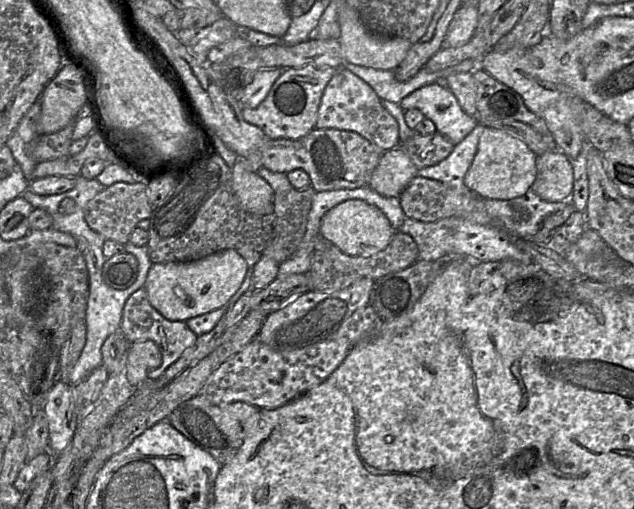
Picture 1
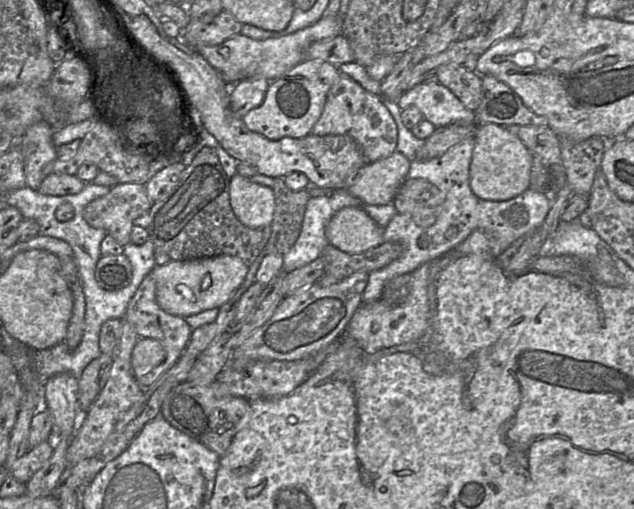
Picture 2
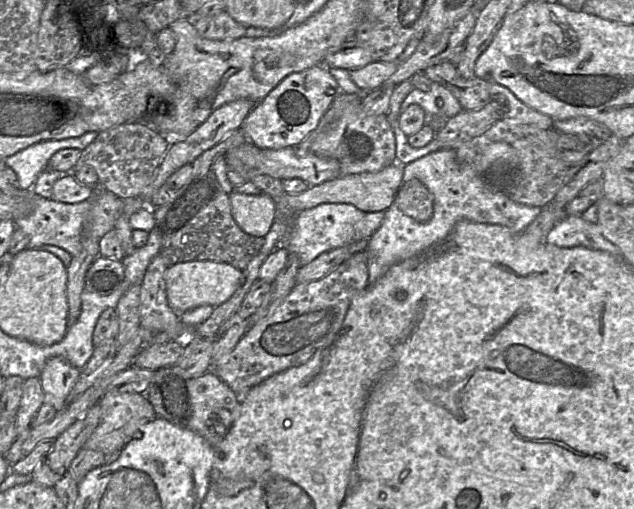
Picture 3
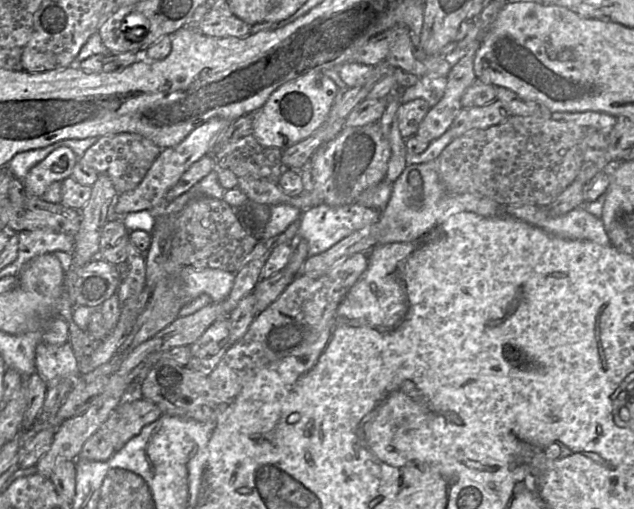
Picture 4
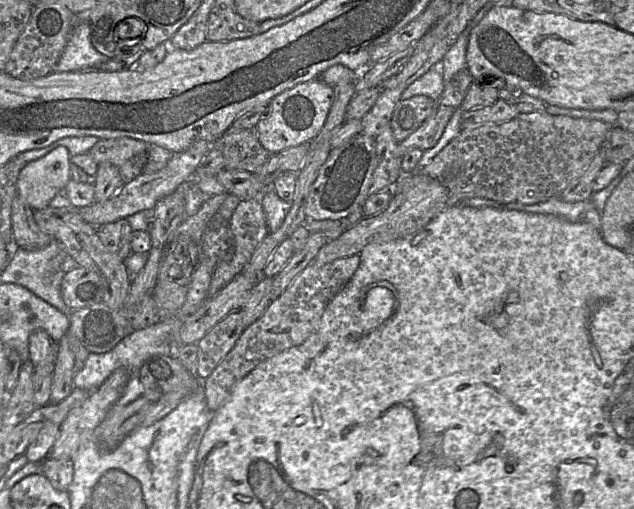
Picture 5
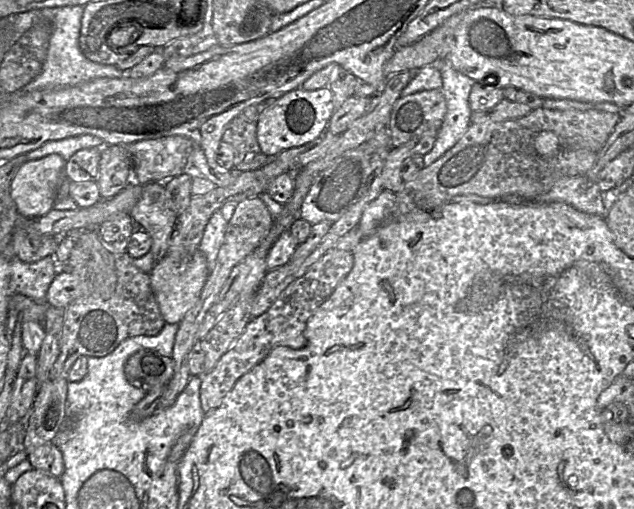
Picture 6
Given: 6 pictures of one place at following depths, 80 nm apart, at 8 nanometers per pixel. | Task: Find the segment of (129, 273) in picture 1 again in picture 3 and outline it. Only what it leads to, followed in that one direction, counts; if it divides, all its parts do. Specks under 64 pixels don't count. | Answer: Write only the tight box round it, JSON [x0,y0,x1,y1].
[84,256,125,296]

